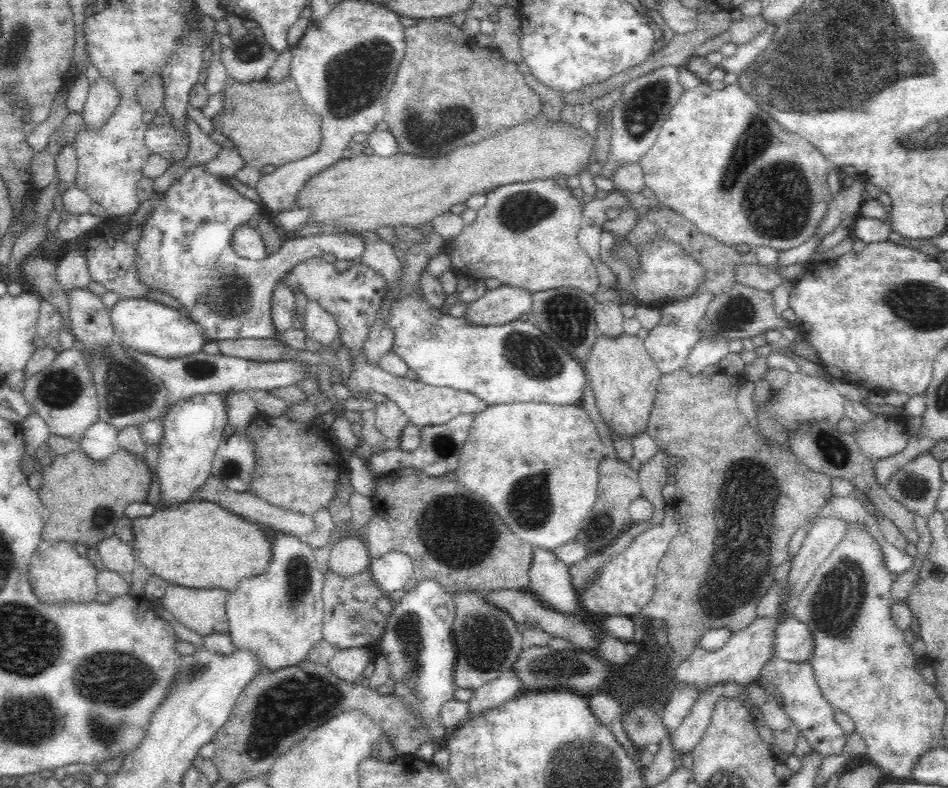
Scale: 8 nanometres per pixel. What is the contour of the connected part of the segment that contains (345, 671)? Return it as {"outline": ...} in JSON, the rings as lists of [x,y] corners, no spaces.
{"outline":[[[370,646],[340,649],[327,662],[332,674],[340,680],[346,682],[360,681],[361,675],[368,664],[370,664],[378,654]]]}

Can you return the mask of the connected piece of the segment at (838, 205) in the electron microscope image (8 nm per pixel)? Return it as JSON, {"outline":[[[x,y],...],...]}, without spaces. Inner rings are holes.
{"outline":[[[864,176],[862,177],[861,181],[854,181],[851,186],[842,188],[841,191],[833,194],[832,200],[828,202],[826,216],[820,220],[814,237],[823,238],[840,226],[840,222],[848,216],[858,215],[864,202],[862,192],[866,190],[866,183],[868,182]]]}

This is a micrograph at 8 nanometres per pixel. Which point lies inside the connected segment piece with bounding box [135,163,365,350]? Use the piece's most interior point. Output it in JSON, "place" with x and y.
{"place":[185,251]}

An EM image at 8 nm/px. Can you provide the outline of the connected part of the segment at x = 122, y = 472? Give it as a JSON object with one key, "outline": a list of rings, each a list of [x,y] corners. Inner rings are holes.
{"outline":[[[119,447],[103,461],[92,461],[82,449],[65,455],[56,455],[42,471],[41,486],[37,494],[41,504],[49,510],[49,518],[42,530],[42,542],[66,541],[87,550],[96,546],[102,539],[115,535],[116,524],[125,516],[126,508],[132,502],[146,502],[152,484],[152,473],[144,455],[134,455]]]}

